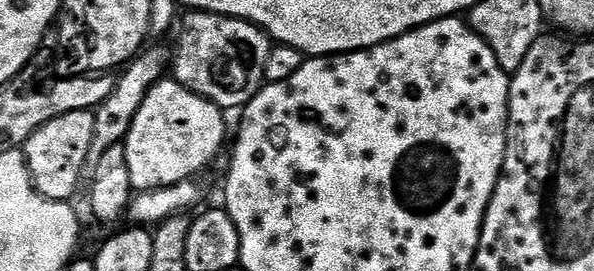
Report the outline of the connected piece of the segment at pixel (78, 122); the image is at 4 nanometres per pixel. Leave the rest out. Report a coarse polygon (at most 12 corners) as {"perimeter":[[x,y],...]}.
{"perimeter":[[94,111],[57,116],[25,144],[35,188],[70,200]]}

